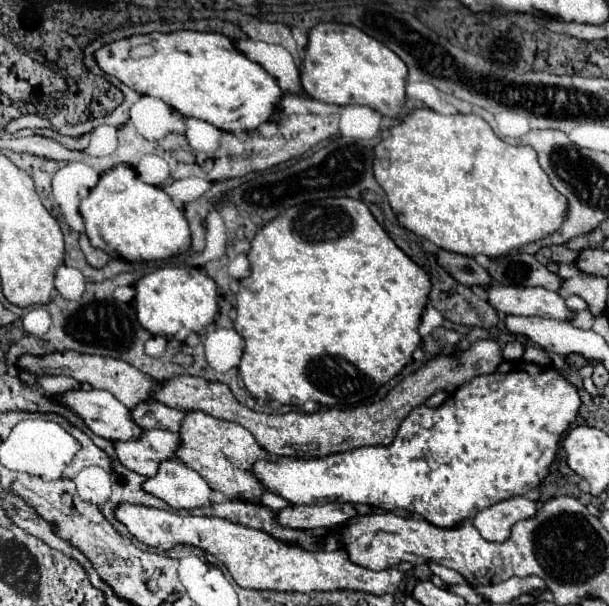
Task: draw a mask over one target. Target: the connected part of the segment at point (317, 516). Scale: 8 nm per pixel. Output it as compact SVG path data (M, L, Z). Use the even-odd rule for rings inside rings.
M326 503L326 505L288 505L276 511L276 523L290 529L314 531L334 529L344 525L356 511L350 503Z

